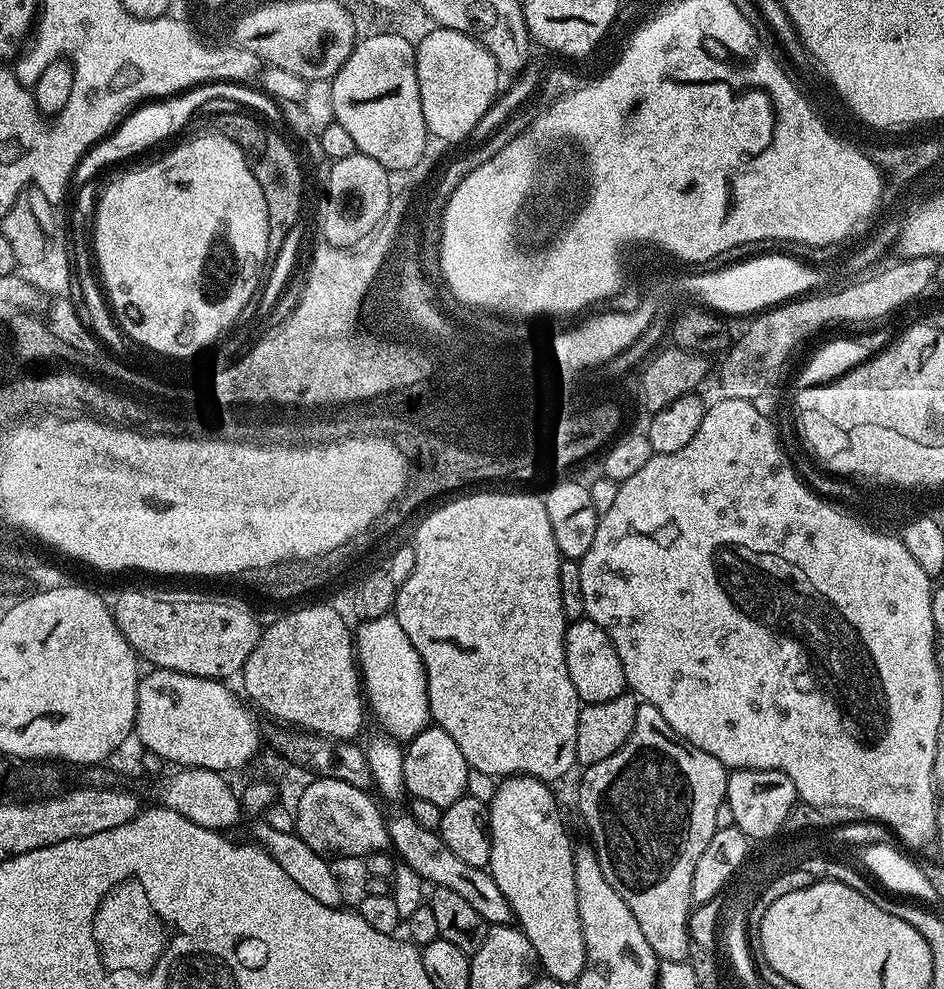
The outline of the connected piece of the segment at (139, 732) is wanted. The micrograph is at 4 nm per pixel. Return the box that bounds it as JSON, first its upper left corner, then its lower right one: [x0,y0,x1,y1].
[134,667,262,774]

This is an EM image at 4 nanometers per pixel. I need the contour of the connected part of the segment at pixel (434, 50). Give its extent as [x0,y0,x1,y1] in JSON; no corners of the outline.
[416,28,502,144]

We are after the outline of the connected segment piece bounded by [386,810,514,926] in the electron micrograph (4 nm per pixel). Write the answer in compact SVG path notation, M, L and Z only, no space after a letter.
M409 811L396 812L387 817L387 830L393 851L399 859L421 879L429 885L452 889L454 894L461 895L462 898L474 907L482 918L490 926L497 924L509 924L513 921L512 908L509 905L502 890L498 889L498 884L494 882L491 873L480 867L470 866L468 862L463 862L448 846L437 831L430 831L418 822Z

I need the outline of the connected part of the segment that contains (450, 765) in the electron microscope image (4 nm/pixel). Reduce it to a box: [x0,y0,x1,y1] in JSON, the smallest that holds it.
[404,726,468,808]

